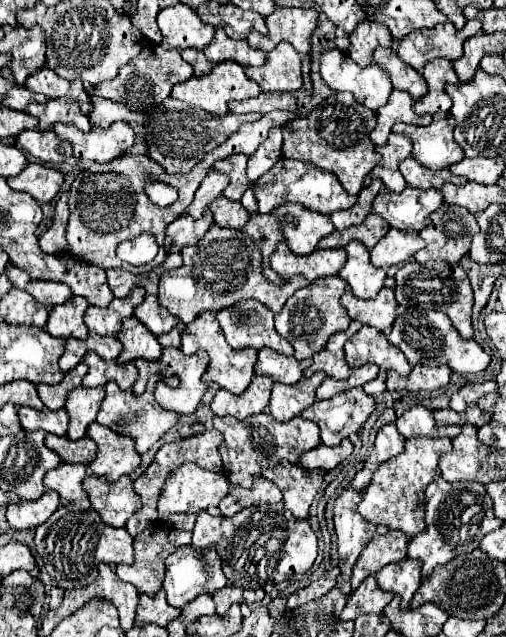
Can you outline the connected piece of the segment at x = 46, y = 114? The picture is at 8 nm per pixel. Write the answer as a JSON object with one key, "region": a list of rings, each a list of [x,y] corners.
{"region":[[[68,97],[48,99],[44,105],[32,103],[24,111],[30,113],[30,115],[34,115],[40,121],[40,125],[38,125],[40,131],[52,129],[54,123],[68,123],[68,125],[78,127],[80,131],[88,131],[90,129],[88,117],[84,113],[80,113],[78,103],[72,101],[72,99],[68,99]]]}

